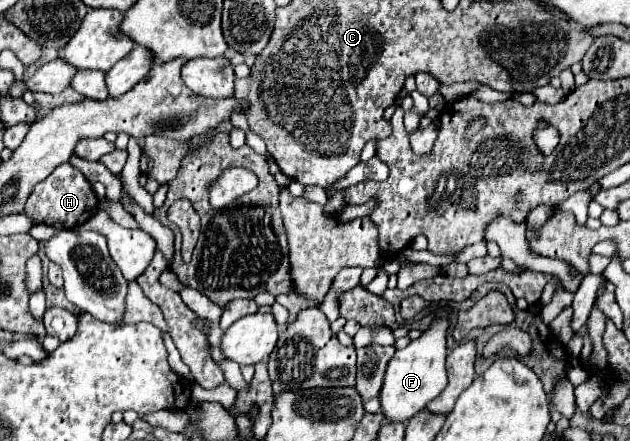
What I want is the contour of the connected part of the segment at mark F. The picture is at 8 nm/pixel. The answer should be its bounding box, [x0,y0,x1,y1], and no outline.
[380,319,448,421]

